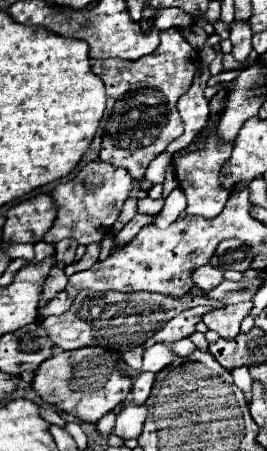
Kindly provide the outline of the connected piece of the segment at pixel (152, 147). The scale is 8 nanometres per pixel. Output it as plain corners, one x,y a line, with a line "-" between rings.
177,29
161,31
161,43
155,53
139,59
139,63
119,63
119,67
111,73
103,73
101,79
107,87
107,111
101,119
103,129
103,149
99,159
113,163
115,167
125,167
131,177
137,181
145,175
147,165
167,149
167,145
183,135
183,121
177,111
177,99
191,87
195,71
199,67
199,53
185,41
185,37

